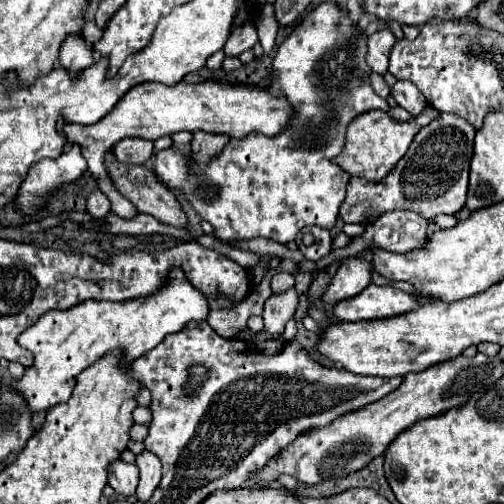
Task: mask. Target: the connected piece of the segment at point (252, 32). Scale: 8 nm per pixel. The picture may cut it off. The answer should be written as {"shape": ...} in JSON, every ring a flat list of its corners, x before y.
{"shape":[[247,22,247,24,243,24,241,28,233,30,233,34,229,36,229,40,227,40,227,44,225,44,225,54,237,56,237,54,241,54,243,50,253,48,257,40,259,40,259,36,257,36,257,26,255,26,253,22]]}

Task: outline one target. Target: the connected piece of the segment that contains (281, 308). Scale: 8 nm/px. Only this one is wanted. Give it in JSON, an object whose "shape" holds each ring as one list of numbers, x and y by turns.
{"shape":[[289,288,281,294,271,294,267,298,265,310,263,310,265,330,257,334,255,342,269,340,269,338,281,338,281,330,293,318,293,314,297,310,297,304,299,304,299,298,297,298,295,288]]}

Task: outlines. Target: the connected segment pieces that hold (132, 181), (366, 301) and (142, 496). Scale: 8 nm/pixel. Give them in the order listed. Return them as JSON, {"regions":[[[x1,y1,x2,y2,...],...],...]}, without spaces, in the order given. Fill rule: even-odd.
{"regions":[[[107,152,107,154,105,154,105,168,107,168,107,174,109,174,109,178,113,180,117,192,119,192,121,196,125,196,129,202,133,202,139,212,151,214,151,216,155,216,159,222,169,224,169,226,175,226,175,228,183,228,183,226,187,224,187,218,185,218,179,202,177,202,175,196,159,182,159,178,155,176,153,170,147,170,145,166,133,166,133,164,117,162,117,158,115,158,113,152]],[[369,284,361,294,339,302,335,308,335,316,343,322,391,318,411,312,415,304,417,298,413,294,407,294,395,286]],[[143,450,141,454,137,454,135,464,141,470,139,486,137,486,137,500,147,502,161,480,161,460,153,452]]]}

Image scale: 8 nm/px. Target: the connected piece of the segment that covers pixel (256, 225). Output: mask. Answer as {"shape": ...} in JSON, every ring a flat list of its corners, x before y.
{"shape":[[321,2,279,46,273,60,273,72,277,72,277,78,269,86,273,86,273,90,281,90,281,94,287,94,289,102,293,102,293,108,297,110,293,126,289,126,289,130,285,130,285,134,279,134,277,138,265,138,263,134,257,132,251,132,239,140,231,138,223,148,223,152,199,176,191,174,189,158,185,158,181,152,175,152,173,148,157,154,153,170,157,172,159,178,163,178,163,182,169,188,183,190,193,210,213,226,213,236,223,242,251,240,263,236,287,244,295,240,297,232,303,226,333,228,339,206,345,198,345,186,351,178,345,170,341,170,333,162,333,158,343,148,347,124,355,116,365,112,367,106,381,108,389,112,393,120,399,122,411,118,411,114,407,114,401,106,391,108,387,100,383,100,371,90,369,86,371,70,365,66,365,42,367,38,363,36,363,32,359,32,353,26,347,14,335,6,335,2]]}

